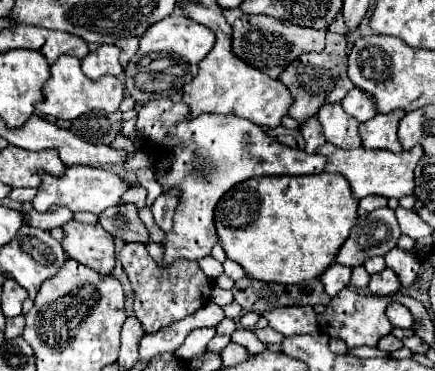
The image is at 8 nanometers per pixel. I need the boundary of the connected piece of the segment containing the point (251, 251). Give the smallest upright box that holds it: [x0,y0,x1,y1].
[216,174,358,284]

